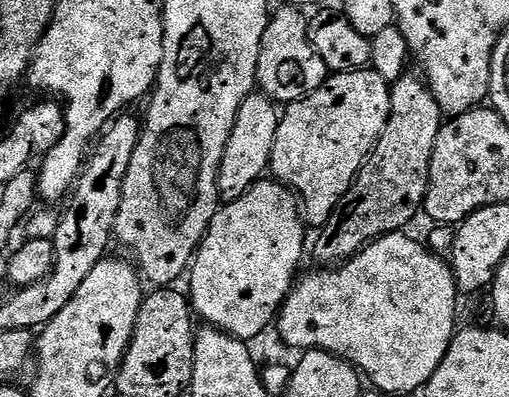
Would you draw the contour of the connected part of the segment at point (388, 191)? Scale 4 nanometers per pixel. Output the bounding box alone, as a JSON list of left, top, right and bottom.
[311,72,443,264]

